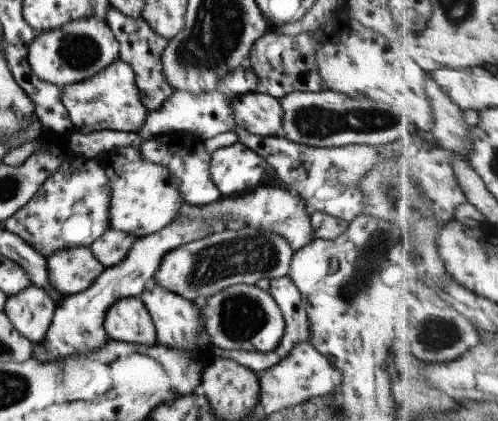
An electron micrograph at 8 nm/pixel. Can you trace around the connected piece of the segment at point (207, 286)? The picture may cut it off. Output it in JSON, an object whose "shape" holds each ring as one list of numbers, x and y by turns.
{"shape":[[239,227,211,234,203,240,187,243,163,256,153,281,189,301,206,299,227,287,254,285,261,279,286,277,296,252,281,236,263,228]]}

